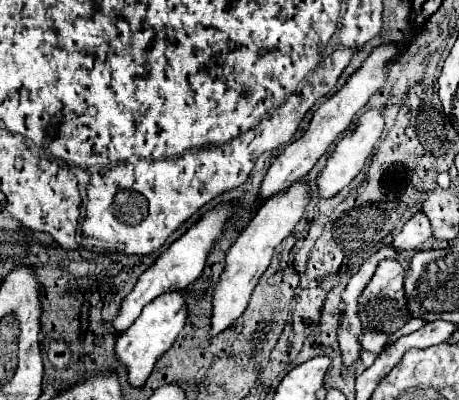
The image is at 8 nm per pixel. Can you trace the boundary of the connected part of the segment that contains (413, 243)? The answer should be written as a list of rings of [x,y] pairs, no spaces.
[[[423,211],[415,213],[403,227],[403,231],[393,239],[393,245],[397,251],[405,249],[419,249],[429,237],[431,237],[431,225],[427,221],[427,215]]]

